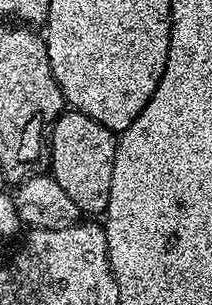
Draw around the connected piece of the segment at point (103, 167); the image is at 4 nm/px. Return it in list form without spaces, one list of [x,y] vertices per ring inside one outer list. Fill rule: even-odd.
[[[73,110],[63,111],[54,122],[48,136],[48,168],[64,194],[76,202],[79,213],[105,213],[112,190],[112,166],[116,162],[118,136],[88,114]]]

